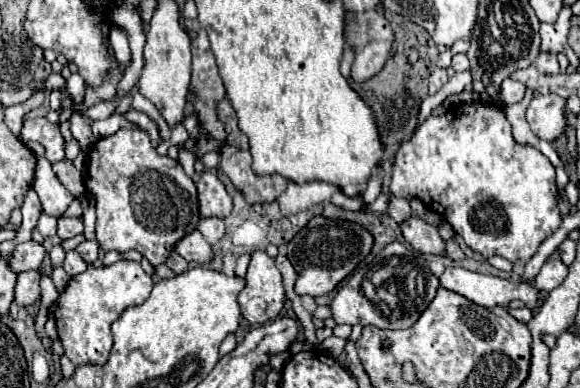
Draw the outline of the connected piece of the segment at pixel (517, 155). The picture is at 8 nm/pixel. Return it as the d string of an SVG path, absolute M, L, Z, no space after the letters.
M463 103L445 115L429 117L419 123L411 139L403 141L395 155L391 193L395 197L421 199L429 211L439 213L453 227L453 231L463 237L467 247L481 253L483 257L501 255L507 261L519 265L525 265L537 253L539 245L561 225L555 167L535 147L519 145L513 139L511 125L501 103Z

